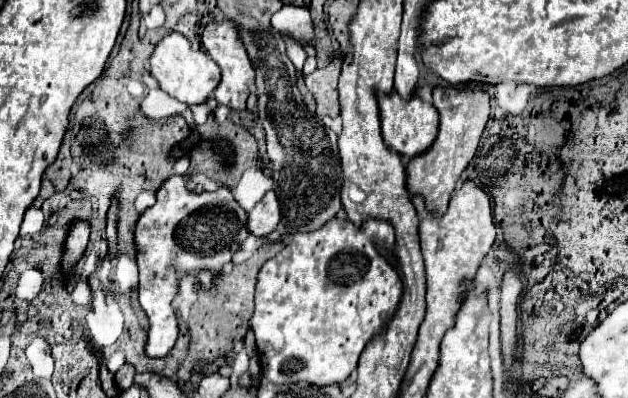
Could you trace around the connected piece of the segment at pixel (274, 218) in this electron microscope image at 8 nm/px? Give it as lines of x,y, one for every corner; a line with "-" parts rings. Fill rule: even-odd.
271,191
261,199
261,203
263,203
263,209
253,207
249,211
249,215
247,215
247,229
249,229
251,235
257,235
257,237
269,235
277,227
277,223
281,219
279,203
275,201
-
269,195
271,195
271,199
269,199

